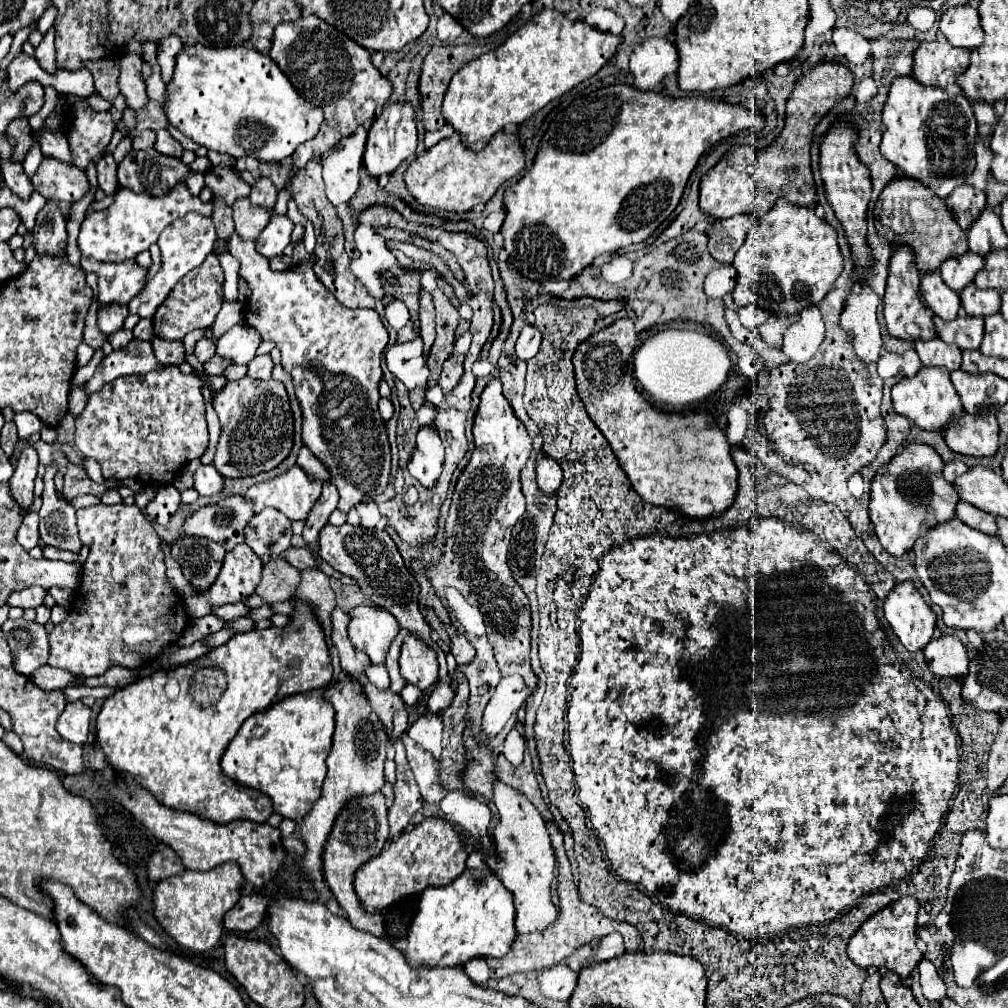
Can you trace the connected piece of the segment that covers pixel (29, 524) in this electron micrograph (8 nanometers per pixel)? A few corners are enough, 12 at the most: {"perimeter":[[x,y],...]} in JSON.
{"perimeter":[[28,513],[18,529],[26,551],[38,545],[38,513]]}

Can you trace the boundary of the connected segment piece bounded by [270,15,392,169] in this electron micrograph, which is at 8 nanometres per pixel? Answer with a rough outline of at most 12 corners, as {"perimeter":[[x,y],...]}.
{"perimeter":[[316,15],[270,57],[324,113],[294,169],[376,117],[392,91],[370,51]]}

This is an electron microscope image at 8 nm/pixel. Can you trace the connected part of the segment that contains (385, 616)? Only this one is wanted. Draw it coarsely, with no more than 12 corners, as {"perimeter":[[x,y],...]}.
{"perimeter":[[378,607],[350,613],[352,645],[382,665],[400,627]]}

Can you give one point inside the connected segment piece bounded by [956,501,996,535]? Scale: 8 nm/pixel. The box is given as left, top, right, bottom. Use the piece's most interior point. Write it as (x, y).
(971, 515)

